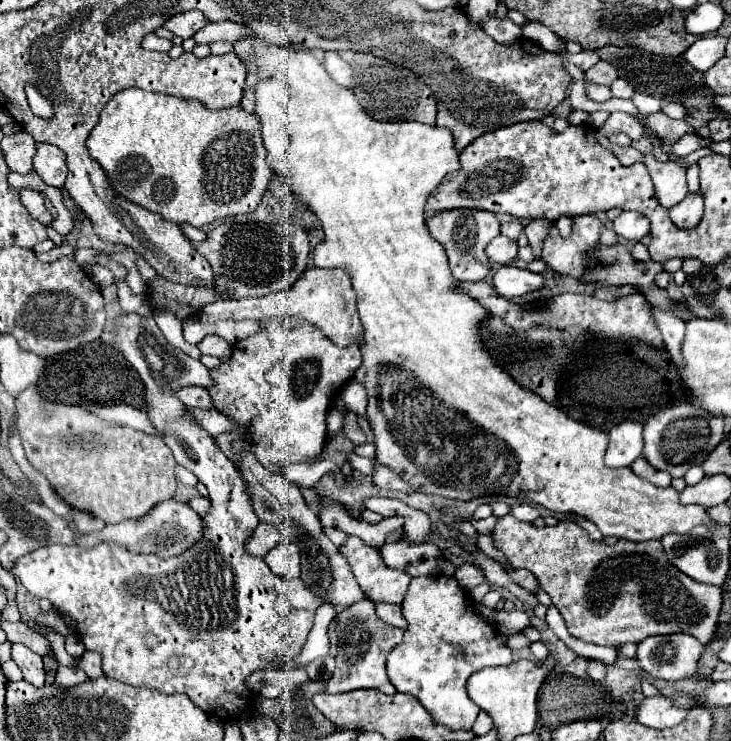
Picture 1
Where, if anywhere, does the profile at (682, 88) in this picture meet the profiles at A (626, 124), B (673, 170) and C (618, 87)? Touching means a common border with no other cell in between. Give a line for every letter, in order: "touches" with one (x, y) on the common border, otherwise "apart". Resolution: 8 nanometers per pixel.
A: apart
B: apart
C: touches (627, 81)

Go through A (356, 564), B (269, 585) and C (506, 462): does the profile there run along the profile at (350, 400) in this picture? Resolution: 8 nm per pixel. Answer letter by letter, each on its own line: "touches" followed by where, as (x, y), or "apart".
A: apart
B: apart
C: touches (366, 397)

